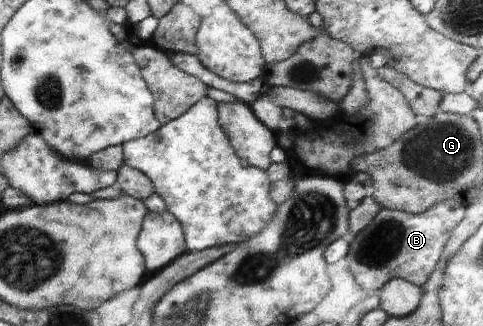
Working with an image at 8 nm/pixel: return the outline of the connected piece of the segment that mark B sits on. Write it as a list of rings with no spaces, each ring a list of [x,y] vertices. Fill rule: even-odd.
[[[458,198],[434,204],[422,214],[381,209],[376,218],[352,239],[349,246],[348,268],[362,290],[382,289],[390,280],[402,278],[422,287],[440,260],[440,252],[448,236],[466,215],[466,205]]]

